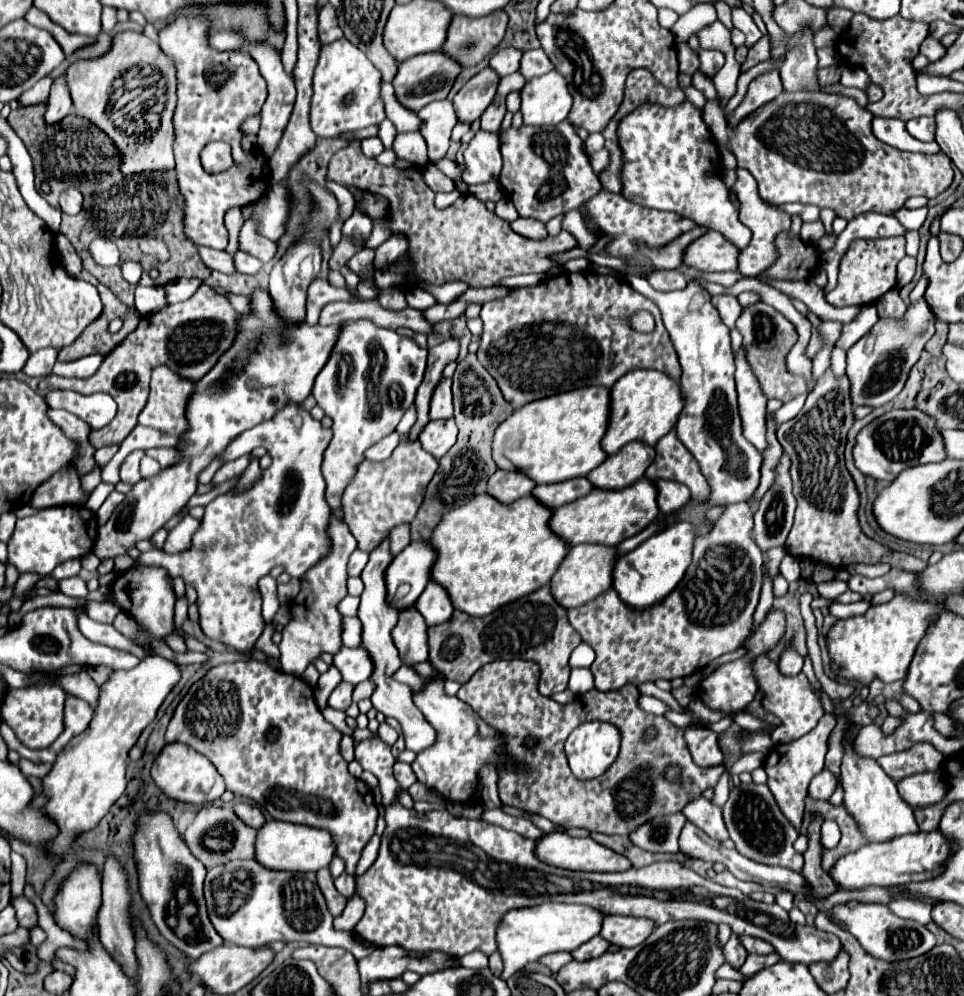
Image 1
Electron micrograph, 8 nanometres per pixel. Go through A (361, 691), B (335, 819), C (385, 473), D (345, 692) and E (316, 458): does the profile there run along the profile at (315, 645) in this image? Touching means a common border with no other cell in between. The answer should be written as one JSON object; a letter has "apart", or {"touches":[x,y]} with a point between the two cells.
{"A":"apart","B":{"touches":[291,673]},"C":{"touches":[351,533]},"D":"apart","E":{"touches":[328,552]}}

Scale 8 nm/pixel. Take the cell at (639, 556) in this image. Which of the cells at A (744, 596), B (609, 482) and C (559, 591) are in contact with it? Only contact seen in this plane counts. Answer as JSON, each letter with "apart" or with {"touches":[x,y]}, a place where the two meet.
{"A":{"touches":[665,597]},"B":"apart","C":{"touches":[611,572]}}

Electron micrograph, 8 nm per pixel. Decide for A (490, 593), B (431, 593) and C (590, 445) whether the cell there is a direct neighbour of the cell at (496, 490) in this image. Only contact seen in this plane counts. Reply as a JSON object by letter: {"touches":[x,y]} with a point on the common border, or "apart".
{"A":{"touches":[505,503]},"B":"apart","C":{"touches":[519,472]}}

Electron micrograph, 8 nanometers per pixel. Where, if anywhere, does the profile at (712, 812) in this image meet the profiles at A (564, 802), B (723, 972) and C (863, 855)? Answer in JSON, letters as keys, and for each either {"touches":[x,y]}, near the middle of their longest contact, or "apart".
{"A":{"touches":[690,800]},"B":"apart","C":"apart"}

